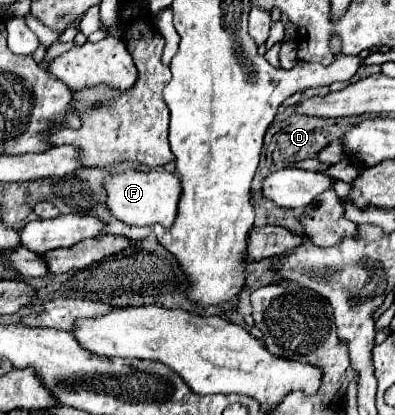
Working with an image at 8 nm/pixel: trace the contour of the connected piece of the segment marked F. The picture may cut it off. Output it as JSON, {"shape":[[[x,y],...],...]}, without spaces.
{"shape":[[[127,170],[121,174],[111,174],[103,180],[103,188],[107,194],[107,208],[115,218],[133,226],[151,226],[155,222],[165,228],[171,226],[177,214],[177,200],[181,196],[181,184],[175,174],[169,172],[141,172]]]}

